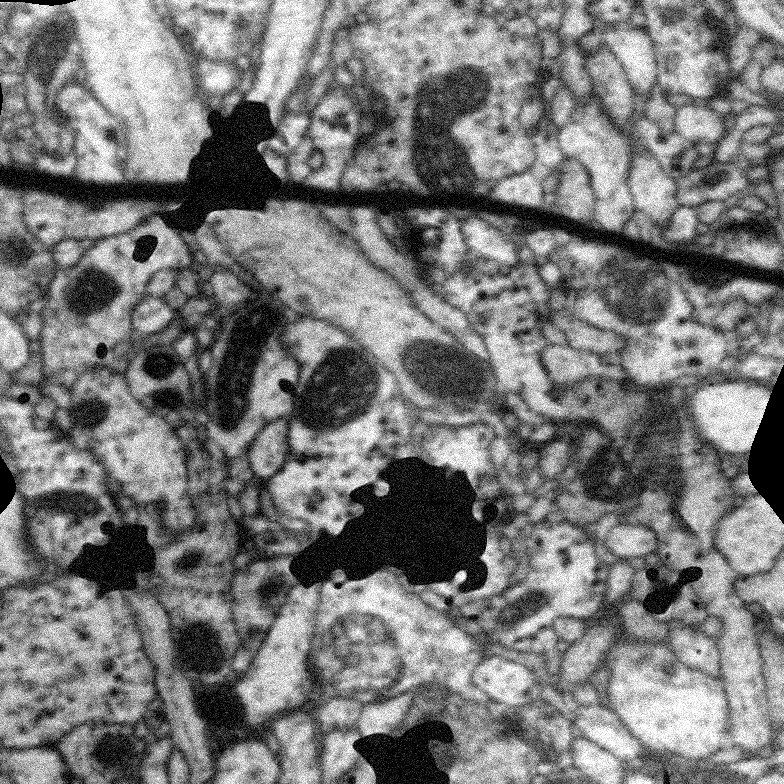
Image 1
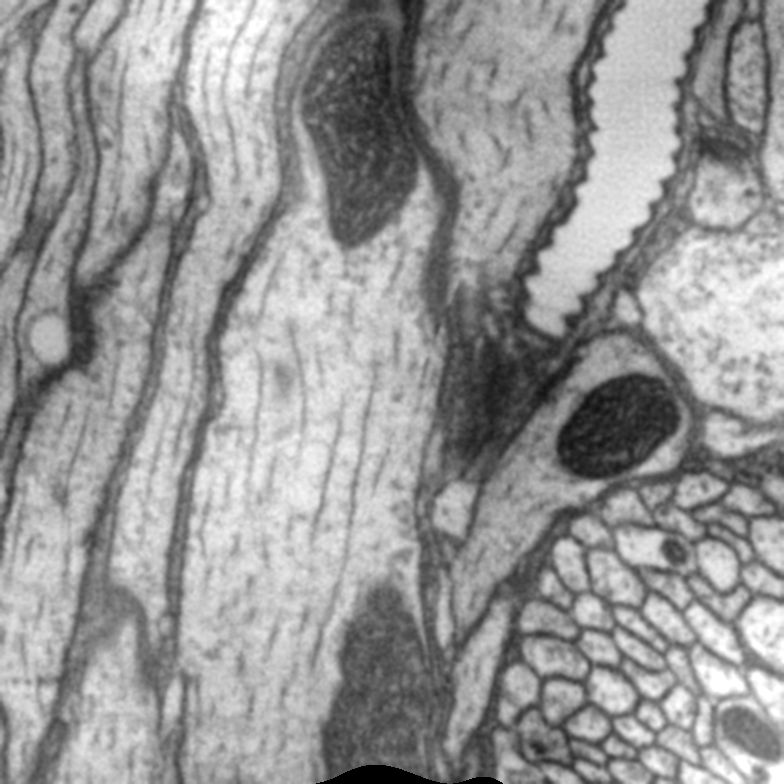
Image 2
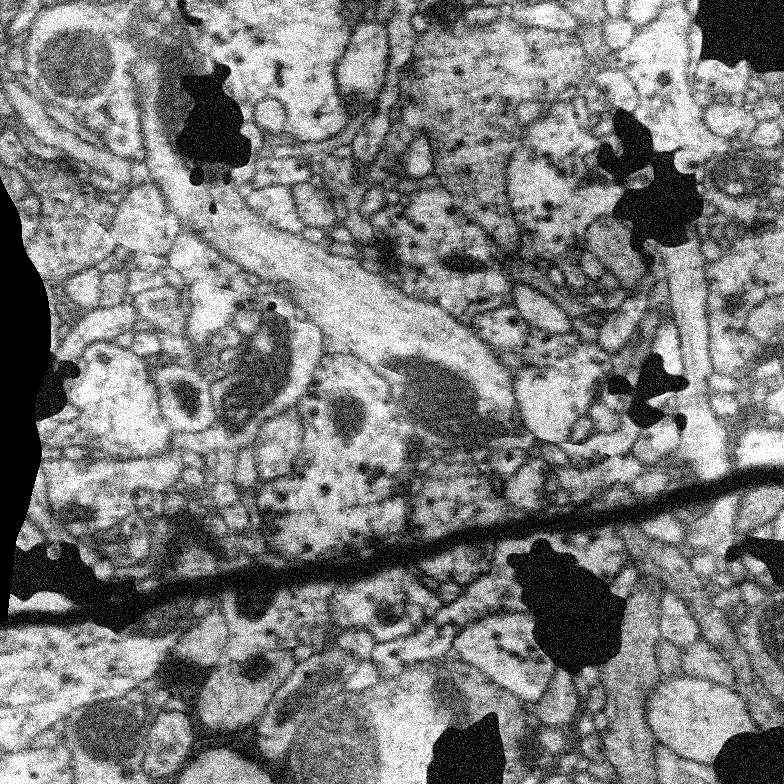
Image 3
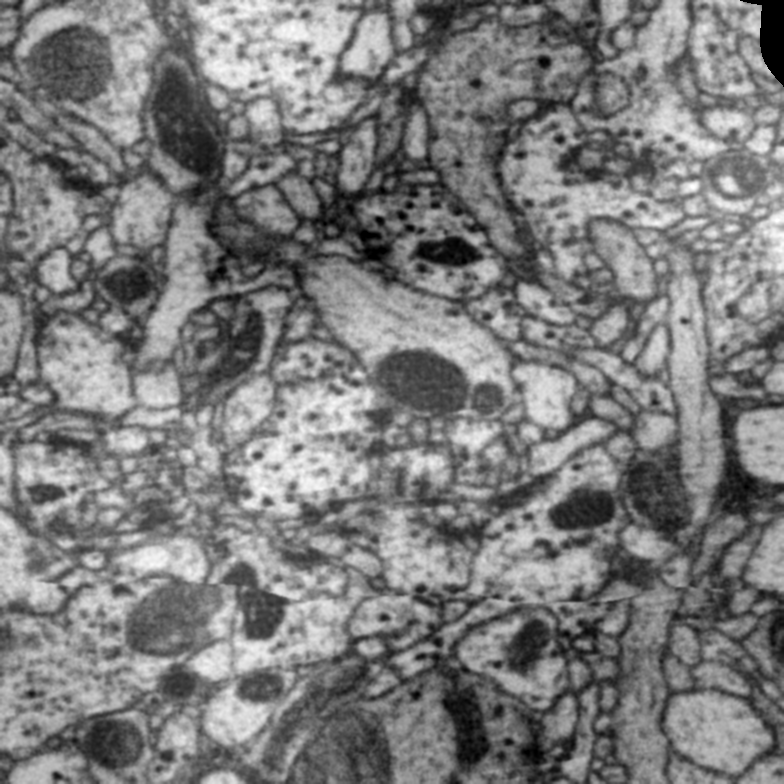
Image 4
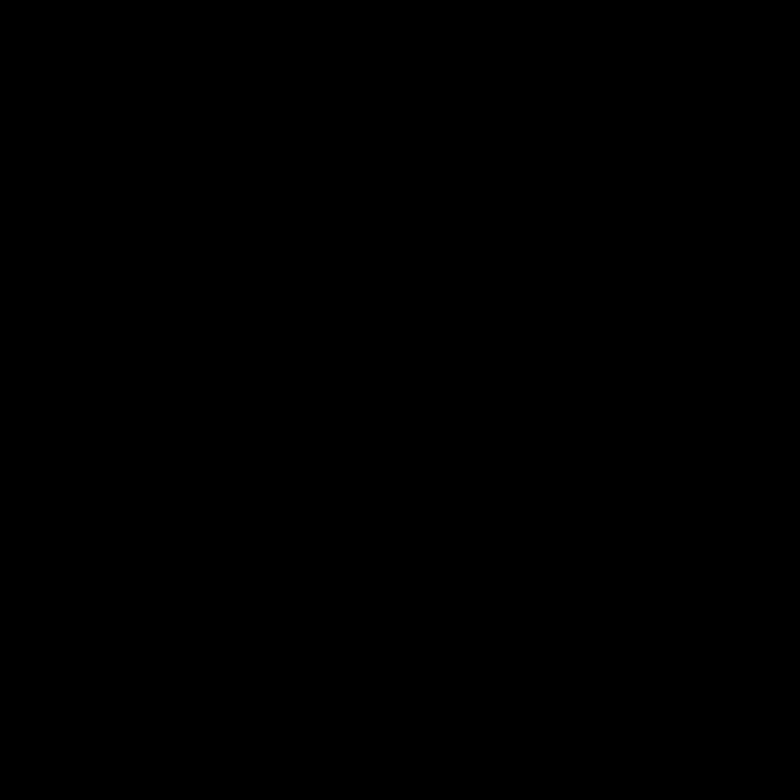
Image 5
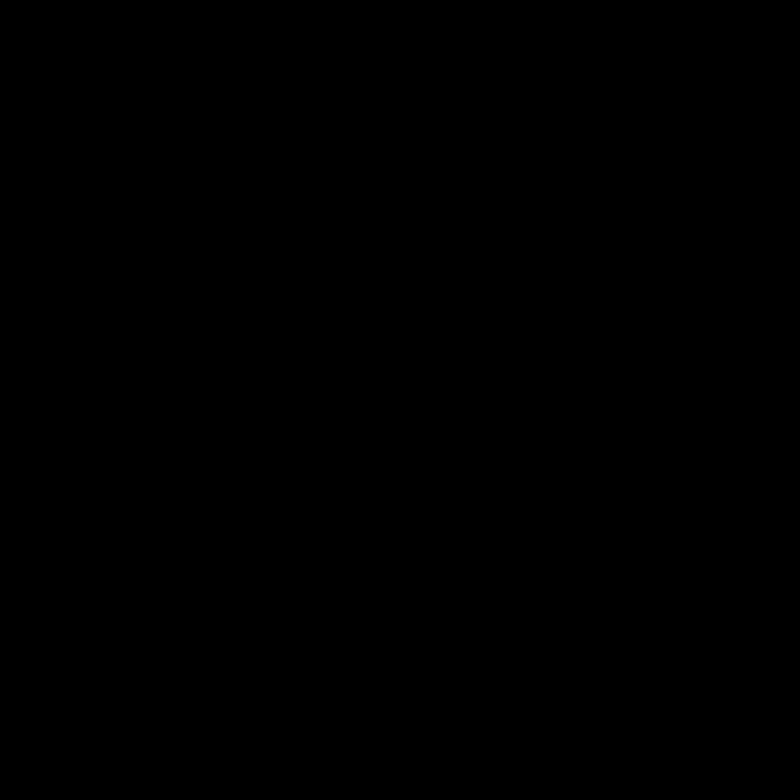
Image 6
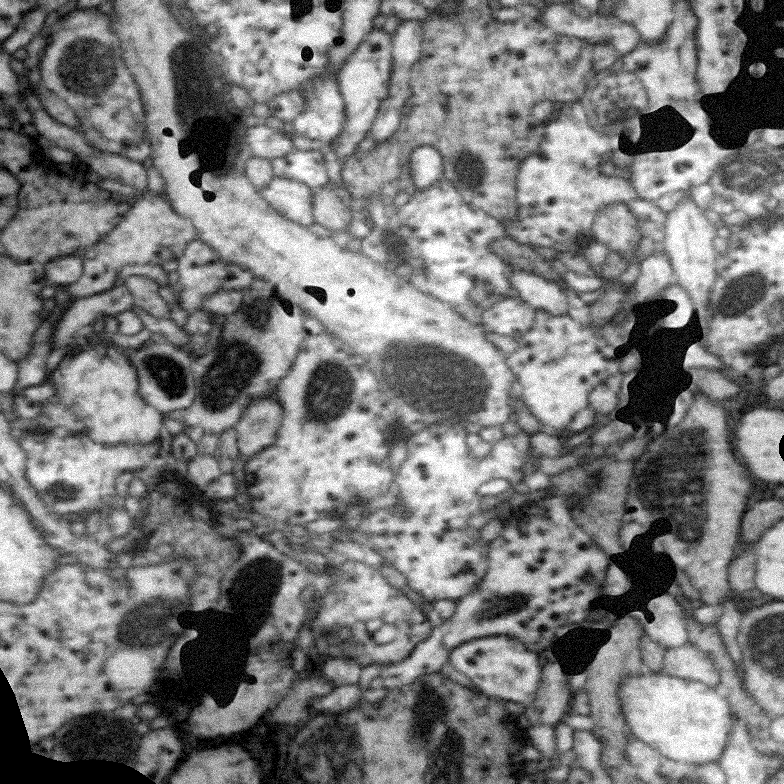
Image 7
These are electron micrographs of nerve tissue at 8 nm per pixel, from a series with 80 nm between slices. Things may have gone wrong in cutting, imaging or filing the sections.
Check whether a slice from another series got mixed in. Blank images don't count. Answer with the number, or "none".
2

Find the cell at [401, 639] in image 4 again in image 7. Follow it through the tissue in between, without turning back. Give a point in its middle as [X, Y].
[361, 593]

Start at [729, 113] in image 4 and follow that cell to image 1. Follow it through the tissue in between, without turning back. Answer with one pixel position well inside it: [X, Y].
[697, 124]

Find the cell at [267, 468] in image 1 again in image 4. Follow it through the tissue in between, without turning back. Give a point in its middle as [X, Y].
[249, 406]

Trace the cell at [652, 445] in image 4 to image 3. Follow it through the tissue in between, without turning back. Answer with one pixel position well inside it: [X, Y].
[661, 437]

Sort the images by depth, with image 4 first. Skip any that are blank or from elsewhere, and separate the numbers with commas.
4, 3, 7, 1

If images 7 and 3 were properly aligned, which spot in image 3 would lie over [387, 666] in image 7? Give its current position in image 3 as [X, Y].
[396, 651]

